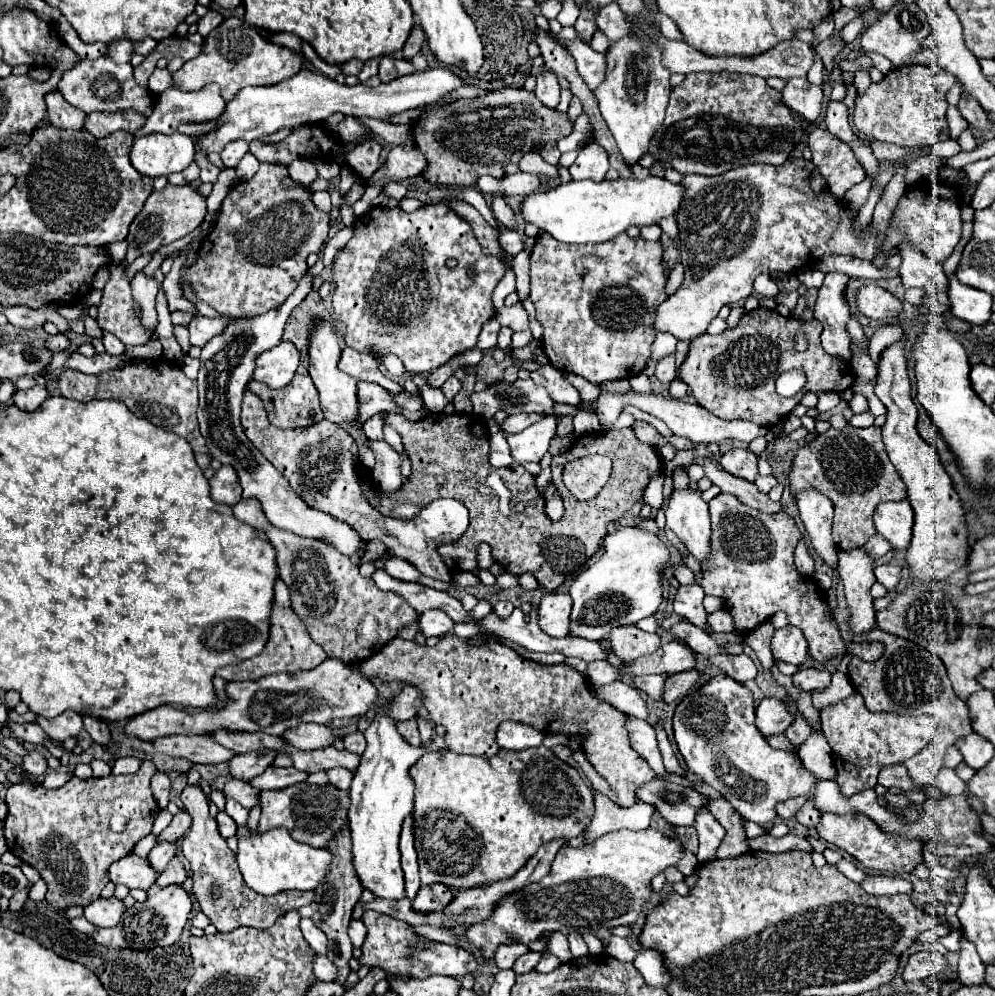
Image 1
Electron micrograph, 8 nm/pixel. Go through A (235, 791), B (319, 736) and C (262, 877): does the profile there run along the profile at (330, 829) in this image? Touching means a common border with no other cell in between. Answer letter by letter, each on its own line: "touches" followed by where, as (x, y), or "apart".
A: touches (258, 797)
B: apart
C: touches (291, 836)

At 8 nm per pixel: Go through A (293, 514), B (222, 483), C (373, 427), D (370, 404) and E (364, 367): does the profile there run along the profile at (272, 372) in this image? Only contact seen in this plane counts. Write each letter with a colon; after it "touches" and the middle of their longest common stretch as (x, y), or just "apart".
A: touches (259, 355)
B: apart
C: apart
D: apart
E: apart

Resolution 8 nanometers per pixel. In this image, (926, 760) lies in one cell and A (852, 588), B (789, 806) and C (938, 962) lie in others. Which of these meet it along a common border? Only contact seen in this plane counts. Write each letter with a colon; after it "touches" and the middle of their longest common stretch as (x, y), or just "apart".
A: touches (864, 632)
B: apart
C: apart

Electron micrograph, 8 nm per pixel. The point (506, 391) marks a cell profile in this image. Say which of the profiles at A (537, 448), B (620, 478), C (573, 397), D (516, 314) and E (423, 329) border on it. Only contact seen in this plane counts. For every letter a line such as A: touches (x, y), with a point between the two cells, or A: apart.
A: touches (550, 416)
B: touches (479, 416)
C: touches (543, 387)
D: apart
E: apart

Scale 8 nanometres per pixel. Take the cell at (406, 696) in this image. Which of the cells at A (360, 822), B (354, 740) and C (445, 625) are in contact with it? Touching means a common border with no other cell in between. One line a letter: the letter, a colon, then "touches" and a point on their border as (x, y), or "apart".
A: touches (391, 711)
B: apart
C: apart

